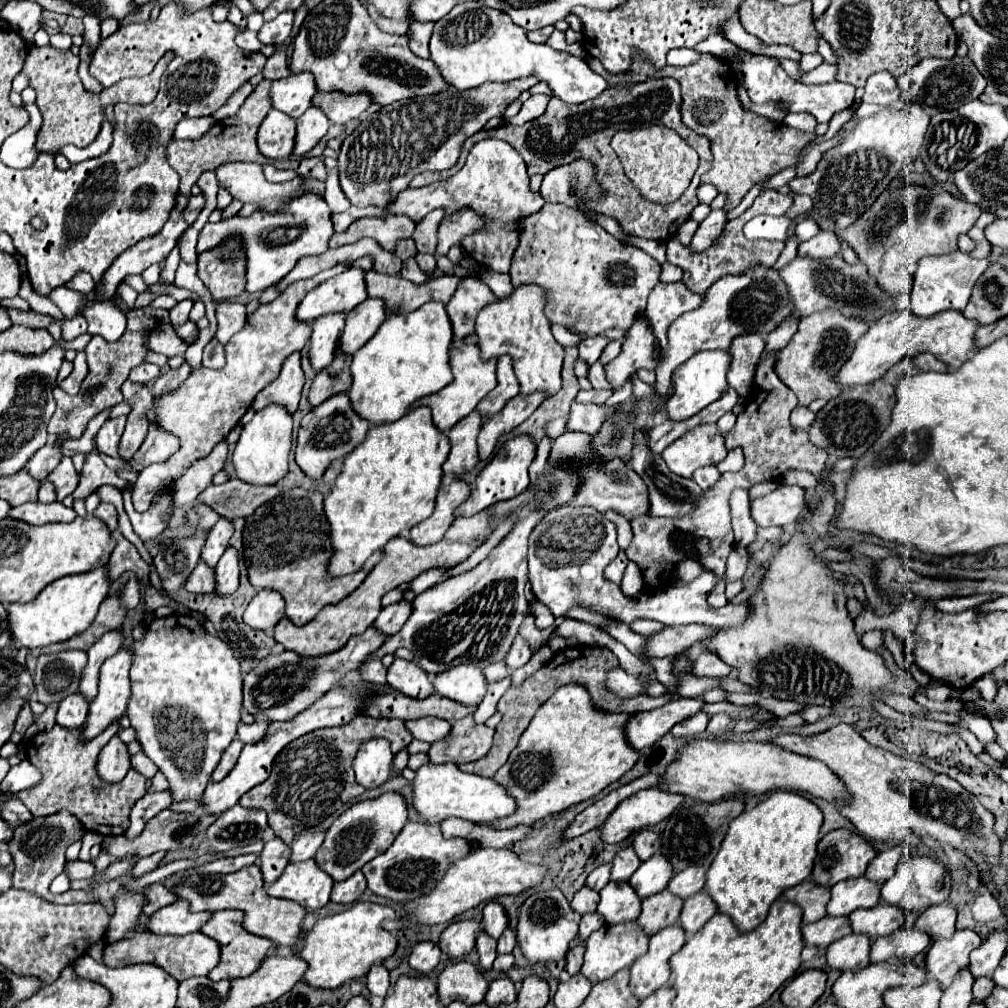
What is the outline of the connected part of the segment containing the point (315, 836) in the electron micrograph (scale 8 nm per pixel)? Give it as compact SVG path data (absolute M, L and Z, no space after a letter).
M307 829L307 831L299 833L293 839L293 843L291 843L291 857L289 857L289 861L297 863L297 861L311 859L317 853L317 849L321 847L323 837L325 837L325 833L321 833L317 829Z

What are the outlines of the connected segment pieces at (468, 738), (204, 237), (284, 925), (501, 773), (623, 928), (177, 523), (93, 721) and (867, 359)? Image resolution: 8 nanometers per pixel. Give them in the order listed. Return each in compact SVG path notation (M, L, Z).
M467 715L455 721L447 739L431 743L427 757L431 763L473 763L489 753L493 741L493 729L487 725L475 725Z
M305 193L299 199L293 199L291 203L279 207L275 213L255 211L251 217L231 217L219 223L207 223L199 233L197 253L219 247L229 237L239 237L247 259L245 291L259 293L279 283L301 257L325 253L331 235L333 235L333 223L327 203L319 195Z
M257 865L243 867L237 873L229 875L189 875L179 883L173 893L179 899L189 901L189 911L221 911L221 909L239 909L243 911L243 927L247 927L249 933L265 937L269 941L275 941L277 945L295 945L301 935L301 919L305 917L303 907L299 903L291 903L287 899L267 899L261 871Z
M579 685L557 689L537 711L519 745L511 751L507 763L493 777L495 783L515 799L517 809L509 817L491 823L495 829L515 825L533 827L545 817L561 813L571 805L599 795L609 783L623 777L639 759L639 751L627 747L623 723L629 715L607 715L595 711L591 695Z
M625 921L625 923L617 923L617 925L603 925L601 929L593 931L589 935L589 939L585 941L585 963L581 967L581 973L587 975L587 979L591 979L593 983L609 979L611 975L615 975L619 969L633 965L633 961L641 955L647 953L647 943L649 937L645 935L645 931L637 925L637 921Z
M227 441L219 443L207 459L199 459L199 463L193 463L193 467L187 469L183 477L179 477L179 481L175 483L175 515L167 525L169 529L179 529L183 525L185 509L197 503L197 495L207 485L211 485L211 477L223 469L225 459Z
M117 651L107 663L103 663L99 673L99 693L89 705L87 721L83 725L83 741L91 741L105 727L115 723L127 707L127 699L131 697L129 683L129 667L131 667L131 651Z
M911 309L891 311L879 321L875 321L863 339L857 341L855 351L847 363L835 375L835 381L841 387L869 385L885 375L885 371L901 361L903 357L913 357L919 353L931 353L951 367L961 367L967 357L973 355L973 335L979 329L975 321L969 321L959 311L941 311L933 317L919 317Z

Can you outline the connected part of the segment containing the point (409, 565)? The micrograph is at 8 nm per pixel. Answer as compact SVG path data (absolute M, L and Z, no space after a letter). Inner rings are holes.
M521 493L519 497L511 499L511 501L503 501L497 503L495 507L491 507L489 511L477 513L475 517L461 517L455 519L453 525L447 529L447 533L443 535L443 539L435 545L427 545L427 547L415 547L409 539L405 537L395 537L391 539L385 549L383 549L383 559L373 567L373 571L365 577L365 581L351 593L347 595L341 603L331 605L331 607L323 607L323 611L319 611L319 615L303 625L303 627L295 627L289 619L281 619L275 627L273 639L277 643L281 643L287 651L295 651L301 657L321 657L327 653L333 653L341 647L345 647L345 643L349 641L351 635L359 635L363 633L369 625L373 625L373 621L377 619L379 611L381 611L381 599L387 591L403 585L403 583L411 583L419 573L433 569L433 567L443 567L443 565L457 565L461 561L465 561L471 551L475 547L479 547L487 535L491 535L497 519L501 519L503 515L507 515L509 511L513 511L515 507L519 507L525 501L527 493Z

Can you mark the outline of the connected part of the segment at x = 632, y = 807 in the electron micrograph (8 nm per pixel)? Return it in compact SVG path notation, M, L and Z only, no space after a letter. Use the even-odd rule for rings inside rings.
M657 787L641 789L629 799L623 799L607 817L601 825L601 839L605 843L621 843L629 835L669 817L683 799L683 795L659 791Z

